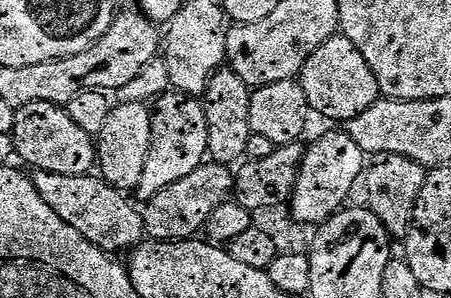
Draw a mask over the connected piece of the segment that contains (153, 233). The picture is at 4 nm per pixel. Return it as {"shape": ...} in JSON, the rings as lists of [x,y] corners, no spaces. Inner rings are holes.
{"shape":[[[206,161],[195,173],[187,173],[183,181],[159,189],[155,197],[147,200],[143,207],[145,233],[149,239],[191,239],[200,236],[205,222],[219,209],[219,205],[230,198],[235,187],[235,175],[226,164]]]}

